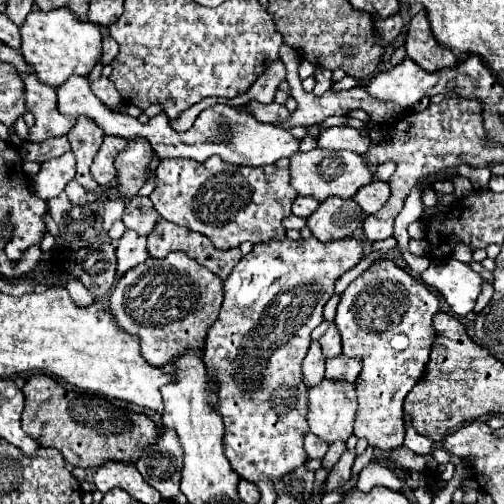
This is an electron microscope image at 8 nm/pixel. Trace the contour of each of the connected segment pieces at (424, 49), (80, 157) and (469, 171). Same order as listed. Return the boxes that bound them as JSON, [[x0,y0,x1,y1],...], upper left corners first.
[[405,10,457,72],[69,116,103,192],[441,165,491,190]]

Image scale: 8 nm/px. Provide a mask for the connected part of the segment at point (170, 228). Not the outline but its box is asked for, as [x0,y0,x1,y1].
[147,218,241,280]

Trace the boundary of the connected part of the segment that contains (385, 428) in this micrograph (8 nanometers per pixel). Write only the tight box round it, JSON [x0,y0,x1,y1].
[335,260,439,450]

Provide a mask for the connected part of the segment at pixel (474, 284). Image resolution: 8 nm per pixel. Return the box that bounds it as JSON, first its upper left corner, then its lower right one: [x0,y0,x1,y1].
[421,258,483,316]

